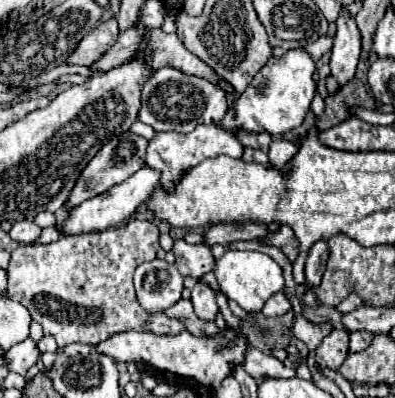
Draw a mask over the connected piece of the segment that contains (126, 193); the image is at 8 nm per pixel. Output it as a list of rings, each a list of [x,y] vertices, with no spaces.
[[[143,165],[127,181],[115,185],[107,193],[103,193],[99,197],[93,197],[91,201],[85,201],[77,209],[73,209],[69,213],[69,217],[65,219],[65,223],[61,225],[63,233],[67,233],[67,235],[79,235],[79,233],[91,233],[91,231],[103,231],[103,229],[115,227],[119,221],[125,221],[127,217],[131,217],[151,197],[151,193],[159,185],[159,177],[161,177],[161,173],[157,169],[151,169],[151,167]]]

